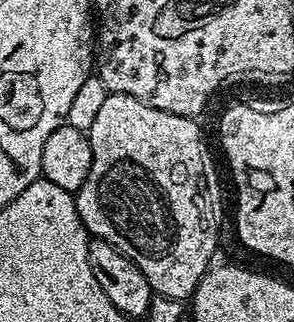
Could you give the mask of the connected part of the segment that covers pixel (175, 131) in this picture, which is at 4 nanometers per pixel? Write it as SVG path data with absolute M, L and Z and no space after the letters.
M112 95L105 97L105 105L91 116L89 138L93 149L93 165L85 185L74 192L77 213L88 236L109 241L149 281L152 292L164 299L190 300L201 277L212 266L215 246L219 243L219 214L223 203L219 200L219 175L215 163L207 159L207 143L196 120L189 115L165 113L153 109L137 97Z

